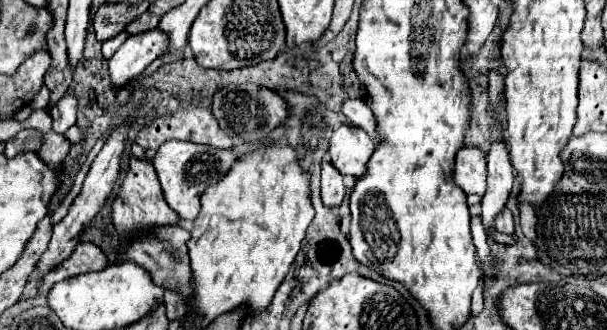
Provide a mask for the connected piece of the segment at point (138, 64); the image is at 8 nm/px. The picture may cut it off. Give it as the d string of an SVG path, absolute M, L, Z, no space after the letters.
M153 28L145 34L129 36L121 48L109 60L109 72L113 84L125 84L127 80L139 76L153 60L167 52L167 34Z

